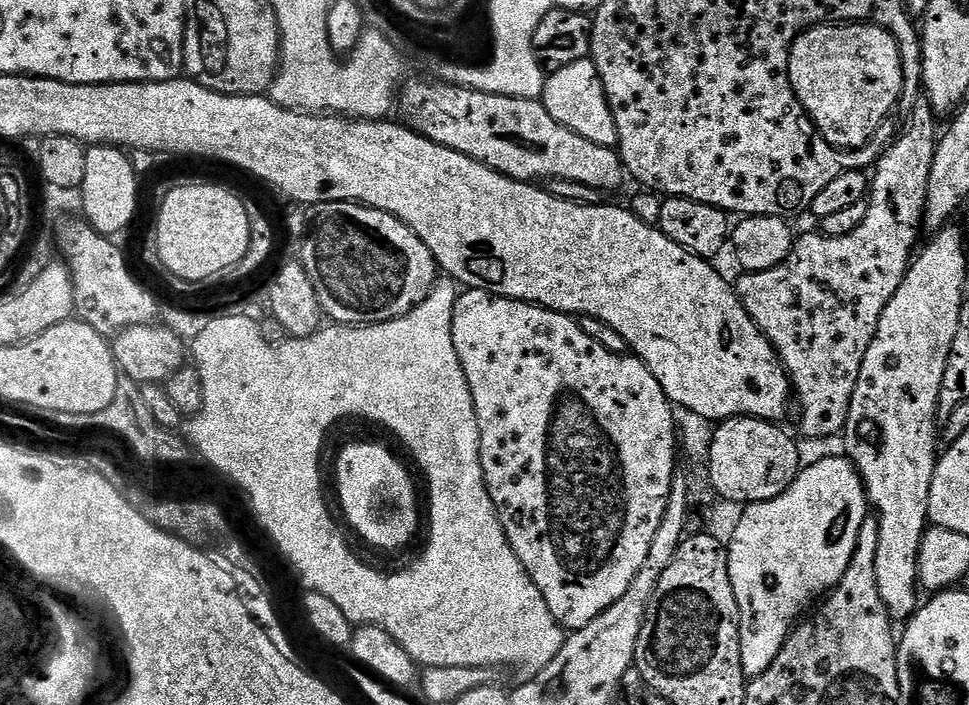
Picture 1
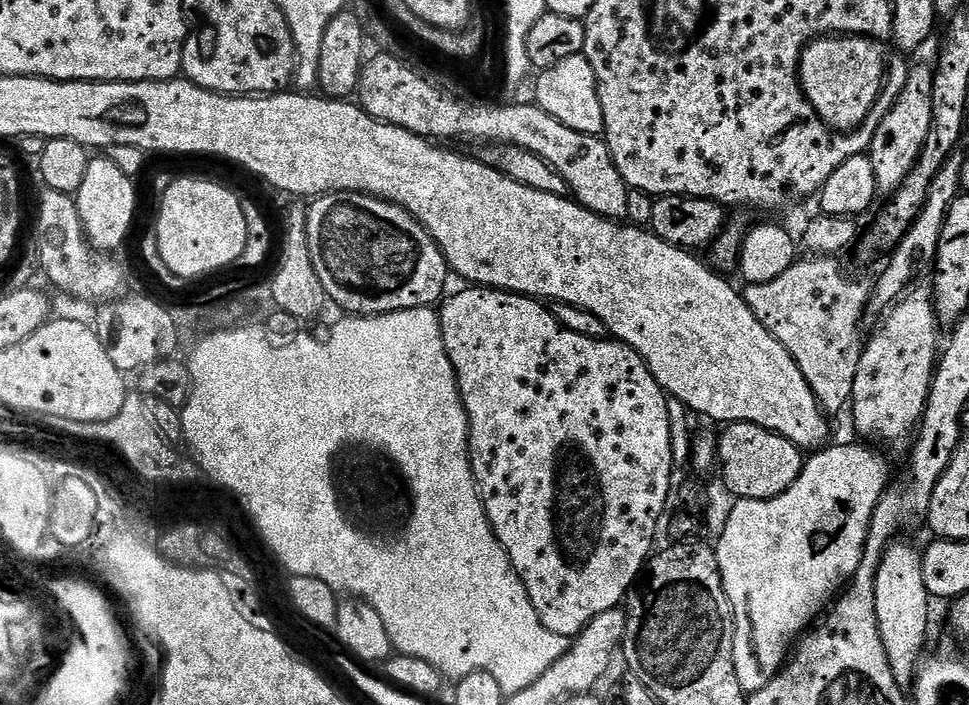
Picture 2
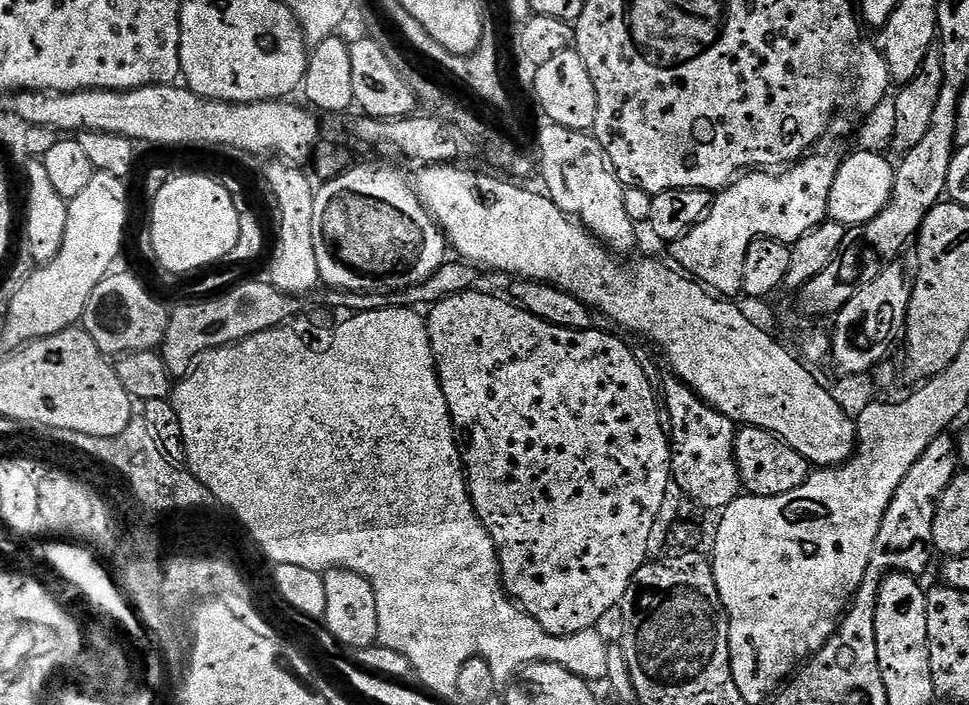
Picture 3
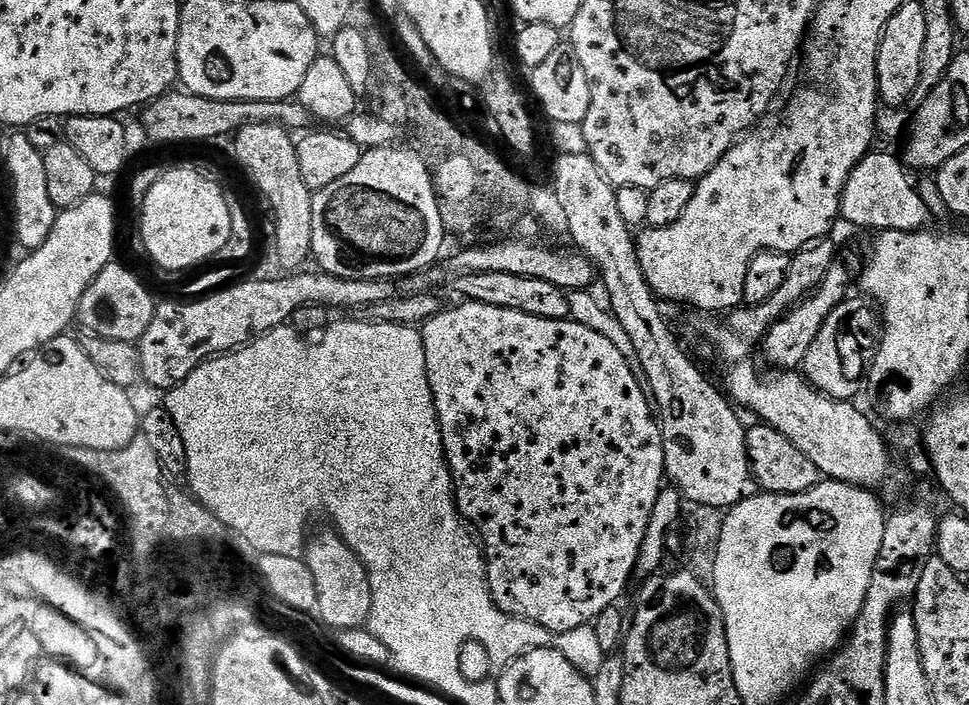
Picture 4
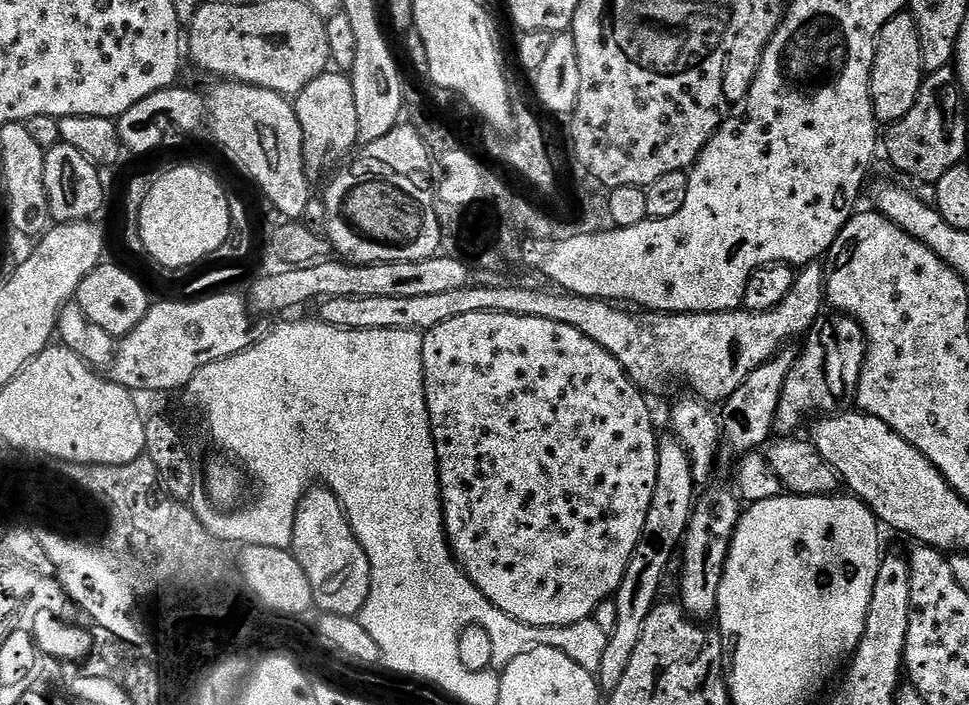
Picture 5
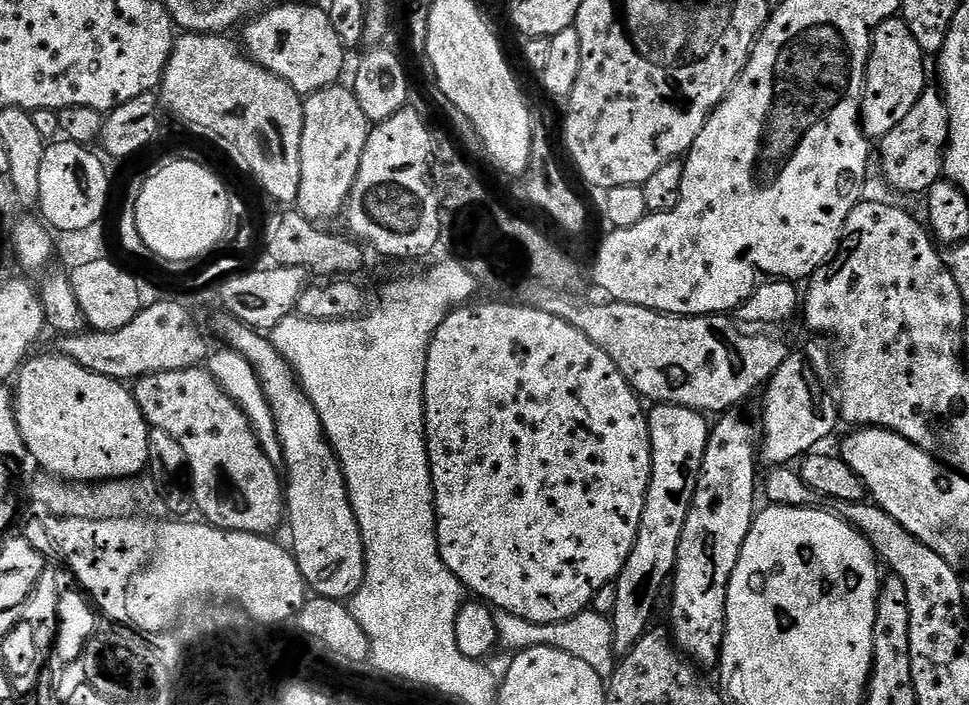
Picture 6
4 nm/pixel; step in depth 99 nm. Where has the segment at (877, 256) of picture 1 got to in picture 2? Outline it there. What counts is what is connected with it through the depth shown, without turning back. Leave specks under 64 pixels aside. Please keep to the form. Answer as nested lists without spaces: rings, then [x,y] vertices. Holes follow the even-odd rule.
[[[913,63],[908,70],[906,86],[898,94],[898,102],[882,120],[882,126],[874,134],[874,142],[866,155],[872,163],[872,173],[876,191],[881,197],[890,198],[906,182],[906,174],[914,170],[922,146],[926,146],[926,134],[930,134],[930,118],[934,118],[934,78],[933,69],[924,64]],[[812,254],[807,257],[797,259],[795,264],[790,266],[790,270],[786,270],[786,274],[782,274],[779,278],[774,278],[774,282],[766,282],[765,284],[750,284],[743,289],[742,295],[744,301],[750,306],[750,310],[758,318],[758,322],[762,322],[762,326],[766,326],[766,330],[770,330],[770,334],[774,334],[774,338],[778,338],[778,342],[782,342],[782,346],[786,346],[786,350],[790,354],[790,358],[794,358],[794,362],[798,362],[798,370],[802,370],[802,374],[806,378],[806,382],[810,386],[810,390],[814,390],[816,401],[820,403],[820,407],[825,413],[840,412],[849,407],[852,403],[852,391],[854,390],[854,378],[858,374],[858,362],[862,351],[862,336],[860,340],[860,323],[866,320],[868,310],[868,302],[870,299],[869,285],[864,285],[862,281],[855,280],[854,277],[848,276],[848,272],[839,264],[837,257],[832,254]]]

